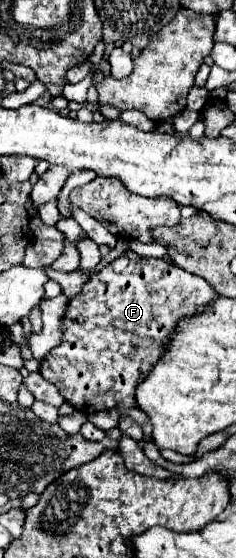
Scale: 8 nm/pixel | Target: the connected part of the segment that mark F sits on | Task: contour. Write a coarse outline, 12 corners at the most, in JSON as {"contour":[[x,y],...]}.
{"contour":[[119,257],[69,301],[41,375],[85,415],[137,407],[177,323],[219,295]]}

